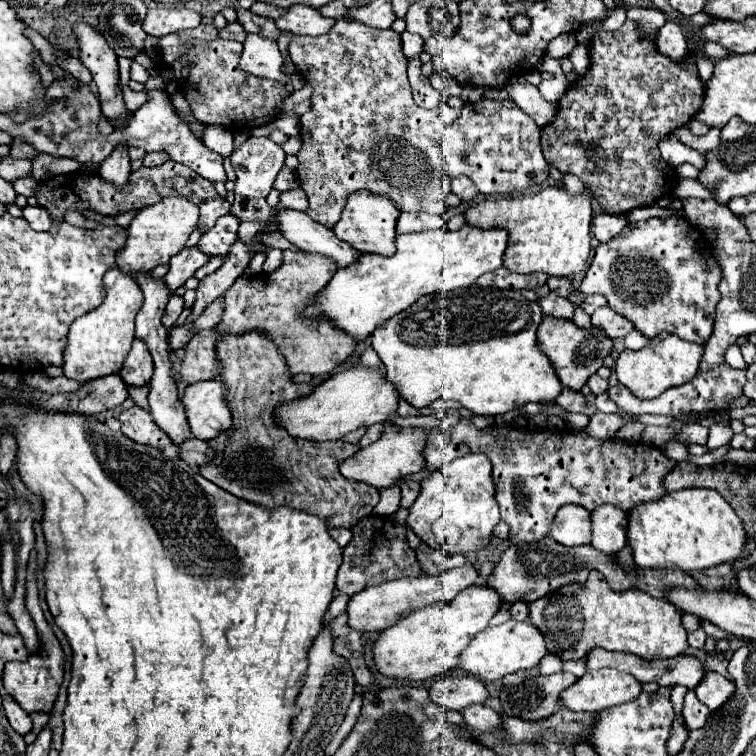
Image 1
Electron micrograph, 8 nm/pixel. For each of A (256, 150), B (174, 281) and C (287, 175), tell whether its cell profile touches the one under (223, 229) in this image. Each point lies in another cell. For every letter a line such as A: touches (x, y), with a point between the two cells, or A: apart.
A: touches (236, 216)
B: touches (204, 251)
C: apart

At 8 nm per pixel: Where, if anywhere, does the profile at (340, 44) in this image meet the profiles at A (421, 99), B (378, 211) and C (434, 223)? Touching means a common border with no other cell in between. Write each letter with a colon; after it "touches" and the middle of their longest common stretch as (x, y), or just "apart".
A: touches (412, 93)
B: touches (369, 191)
C: touches (421, 211)

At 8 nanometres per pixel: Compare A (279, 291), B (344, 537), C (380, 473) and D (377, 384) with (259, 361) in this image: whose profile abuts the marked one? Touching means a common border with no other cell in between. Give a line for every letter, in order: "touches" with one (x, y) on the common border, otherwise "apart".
A: touches (247, 332)
B: touches (340, 527)
C: touches (355, 479)
D: touches (289, 432)

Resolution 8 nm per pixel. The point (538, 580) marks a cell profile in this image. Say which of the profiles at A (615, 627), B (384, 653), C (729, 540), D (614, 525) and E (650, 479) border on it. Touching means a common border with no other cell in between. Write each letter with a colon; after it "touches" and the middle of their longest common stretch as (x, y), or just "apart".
A: touches (606, 582)
B: touches (495, 591)
C: touches (663, 568)
D: touches (600, 551)
E: touches (529, 540)

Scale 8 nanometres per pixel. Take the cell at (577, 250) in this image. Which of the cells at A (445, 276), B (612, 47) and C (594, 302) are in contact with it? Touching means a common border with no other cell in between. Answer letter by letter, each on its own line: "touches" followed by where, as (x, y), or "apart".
A: touches (494, 227)
B: touches (591, 190)
C: apart

